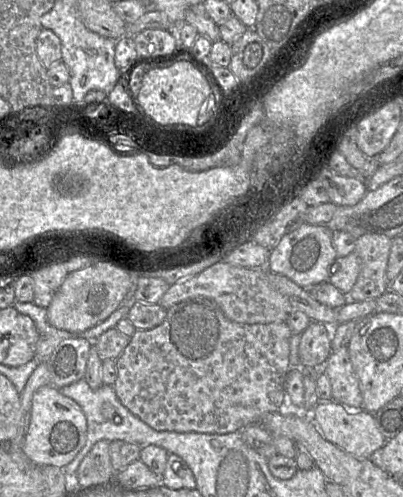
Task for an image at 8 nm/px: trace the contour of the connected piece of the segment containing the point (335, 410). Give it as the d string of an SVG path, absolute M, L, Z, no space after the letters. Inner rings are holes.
M335 401L318 402L314 407L314 420L318 422L322 435L326 440L358 459L370 459L386 442L386 439L376 426L373 413L366 412L363 409L348 409L346 406Z

